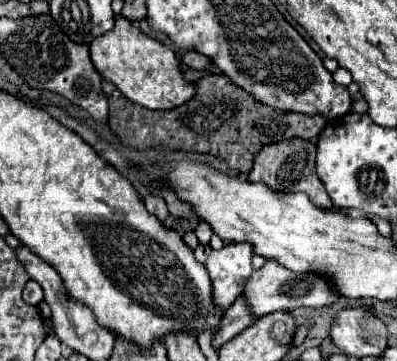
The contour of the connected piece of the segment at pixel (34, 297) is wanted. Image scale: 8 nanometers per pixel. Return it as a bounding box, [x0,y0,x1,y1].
[22,279,44,305]

